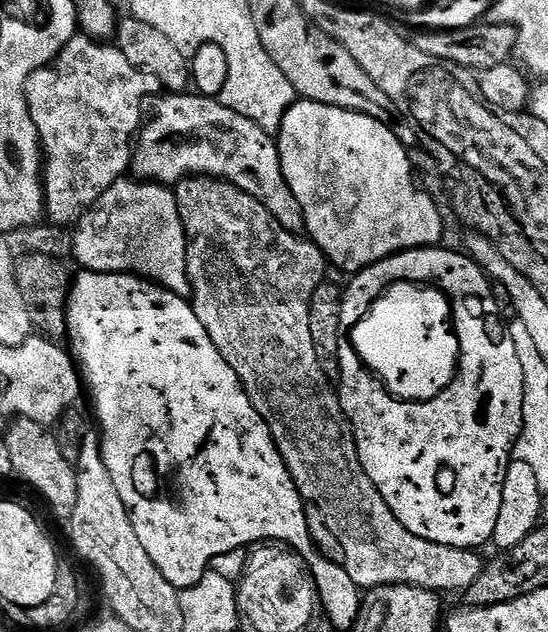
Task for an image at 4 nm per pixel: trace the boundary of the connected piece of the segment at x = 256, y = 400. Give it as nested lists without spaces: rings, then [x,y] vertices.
[[[186,177],[177,182],[175,194],[179,215],[186,233],[186,275],[189,277],[191,304],[195,315],[199,319],[199,323],[203,323],[207,335],[211,335],[211,343],[215,343],[219,355],[223,355],[223,359],[231,367],[231,371],[235,371],[247,399],[251,399],[251,407],[255,407],[257,414],[264,419],[265,426],[269,428],[275,447],[279,451],[295,487],[301,492],[302,501],[319,507],[319,515],[325,520],[332,534],[339,539],[339,544],[343,547],[346,555],[344,566],[347,575],[351,575],[351,579],[356,583],[357,588],[362,591],[383,587],[384,585],[414,585],[420,589],[432,589],[434,591],[442,591],[441,589],[464,591],[471,587],[475,583],[475,579],[479,578],[483,568],[480,552],[447,547],[439,543],[431,543],[427,539],[419,539],[419,535],[411,535],[411,531],[407,531],[407,527],[403,527],[403,523],[399,523],[399,519],[395,519],[391,507],[387,507],[383,495],[379,495],[375,483],[371,483],[367,471],[363,471],[363,467],[359,463],[359,451],[353,438],[353,430],[349,427],[345,412],[341,410],[341,398],[335,392],[334,386],[333,389],[329,386],[329,381],[325,378],[324,371],[321,370],[324,369],[323,363],[317,358],[317,348],[311,339],[311,319],[309,318],[311,295],[315,295],[315,287],[319,287],[322,281],[326,280],[327,262],[325,254],[304,236],[288,233],[271,215],[271,211],[267,211],[267,207],[263,207],[263,203],[259,203],[259,199],[247,195],[247,191],[239,191],[239,187],[229,185],[226,181],[219,181],[216,177]]]

